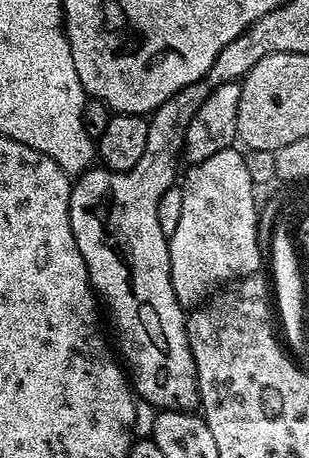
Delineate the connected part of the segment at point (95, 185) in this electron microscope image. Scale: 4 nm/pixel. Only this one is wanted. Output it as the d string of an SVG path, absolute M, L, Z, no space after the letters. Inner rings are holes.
M208 80L196 81L183 87L174 97L153 110L147 131L147 147L143 151L143 159L139 159L135 167L131 167L126 173L116 173L115 170L104 167L90 167L72 182L69 191L71 231L89 268L89 282L93 285L96 296L103 302L104 308L106 305L113 316L117 341L121 344L120 356L123 361L125 356L124 364L127 366L136 396L157 411L193 411L198 408L201 399L197 390L197 368L185 330L187 313L178 303L171 283L169 239L163 227L159 227L157 204L159 199L163 199L163 191L174 188L177 157L179 161L185 148L187 123L207 99L210 88Z

